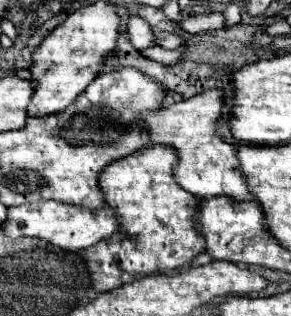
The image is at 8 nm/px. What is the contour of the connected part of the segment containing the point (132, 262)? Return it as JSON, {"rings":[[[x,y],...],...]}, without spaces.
{"rings":[[[151,145],[111,163],[111,167],[105,167],[101,173],[99,187],[103,189],[109,207],[117,211],[121,229],[135,243],[135,251],[121,261],[123,271],[137,275],[175,271],[191,265],[197,255],[205,253],[205,237],[197,231],[201,199],[183,187],[177,187],[173,175],[175,163],[177,151],[173,147]]]}

